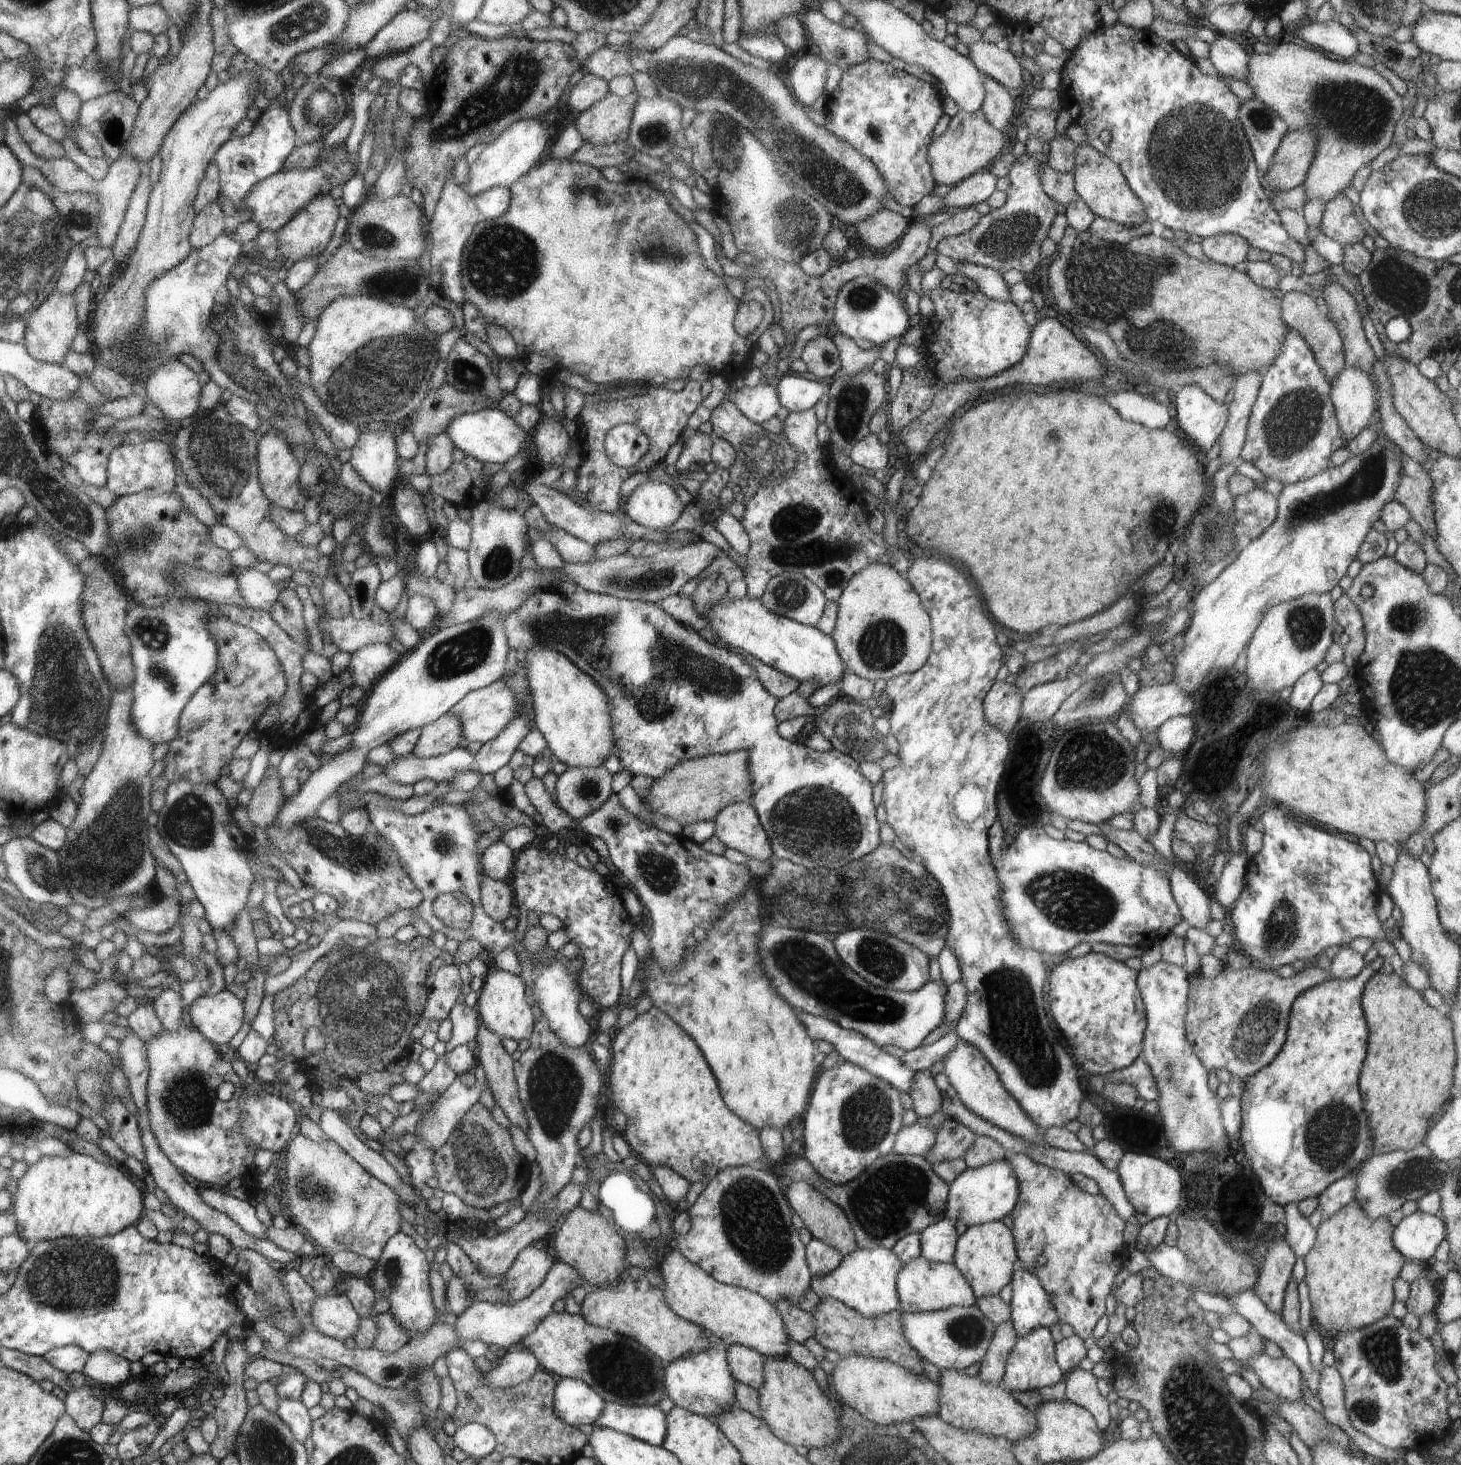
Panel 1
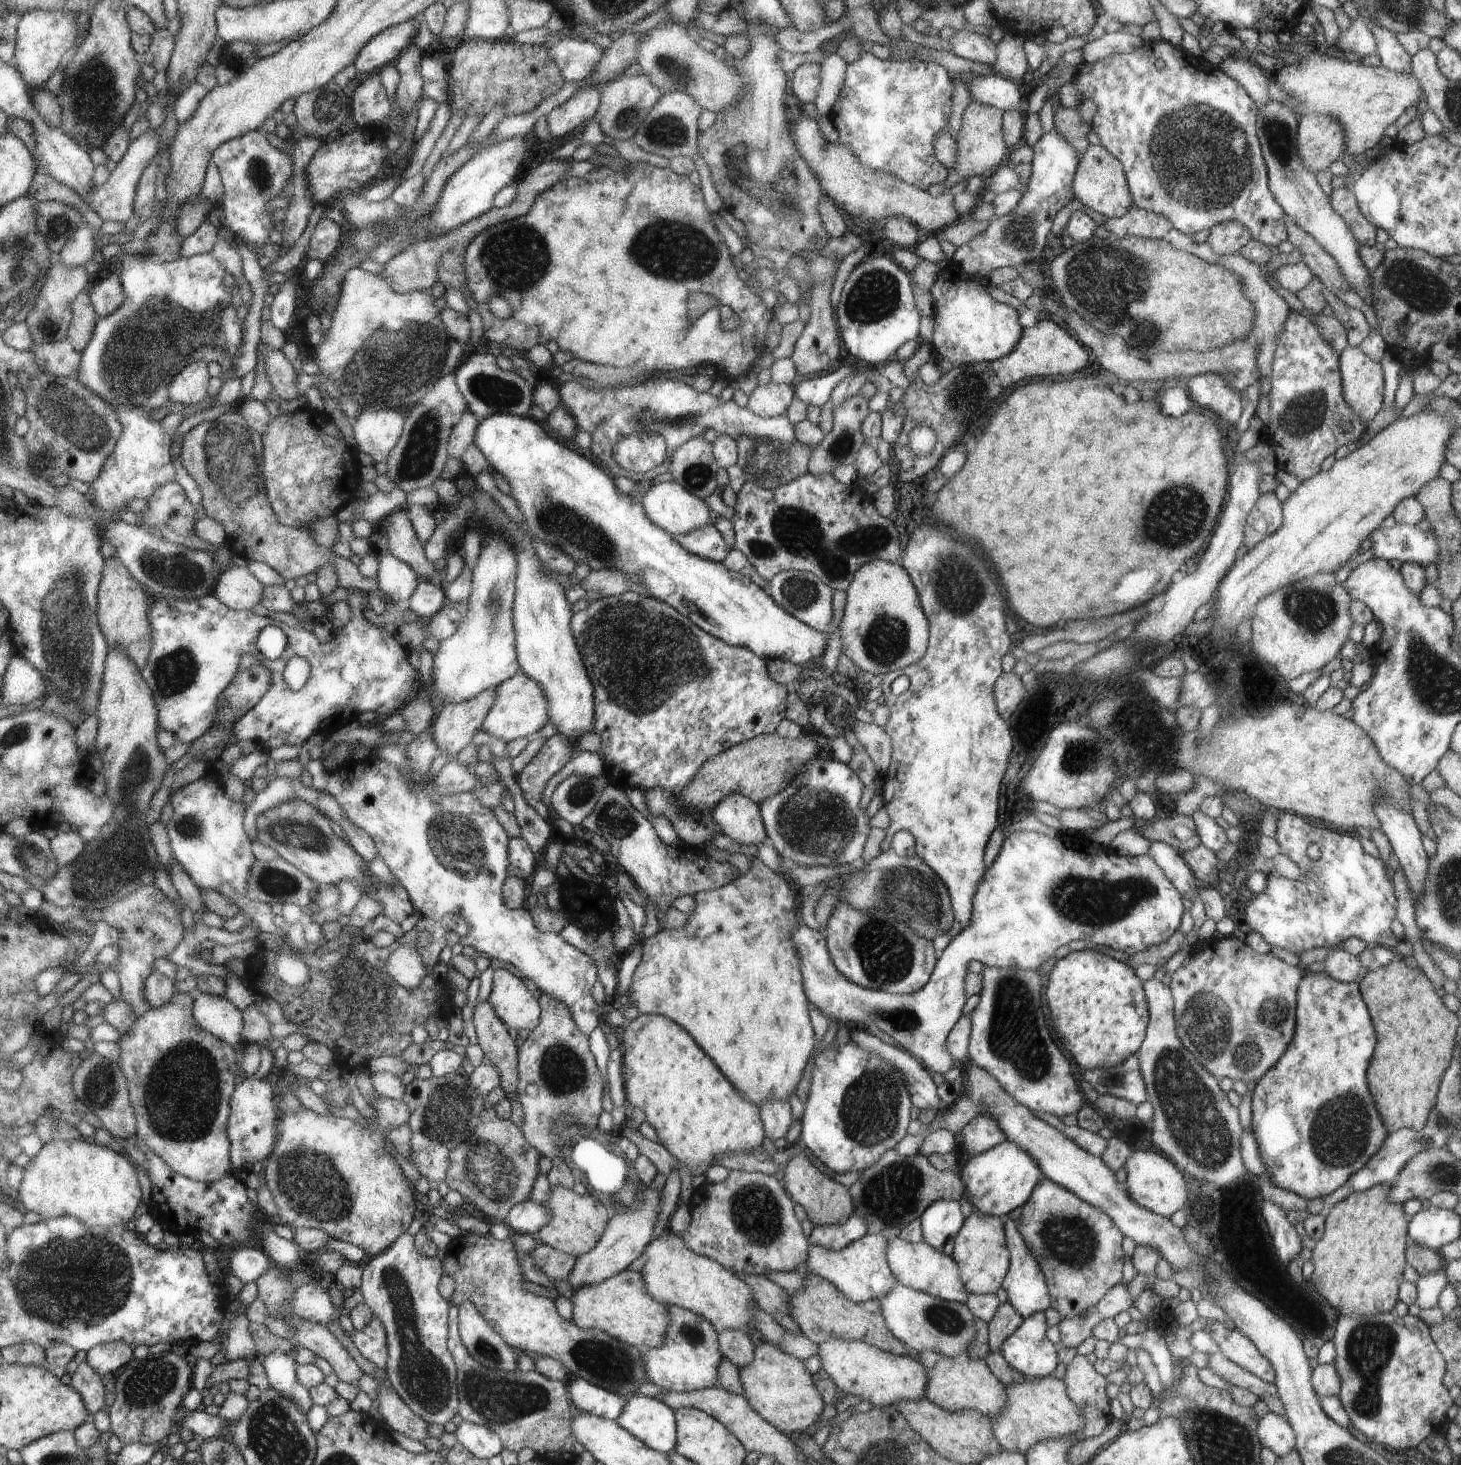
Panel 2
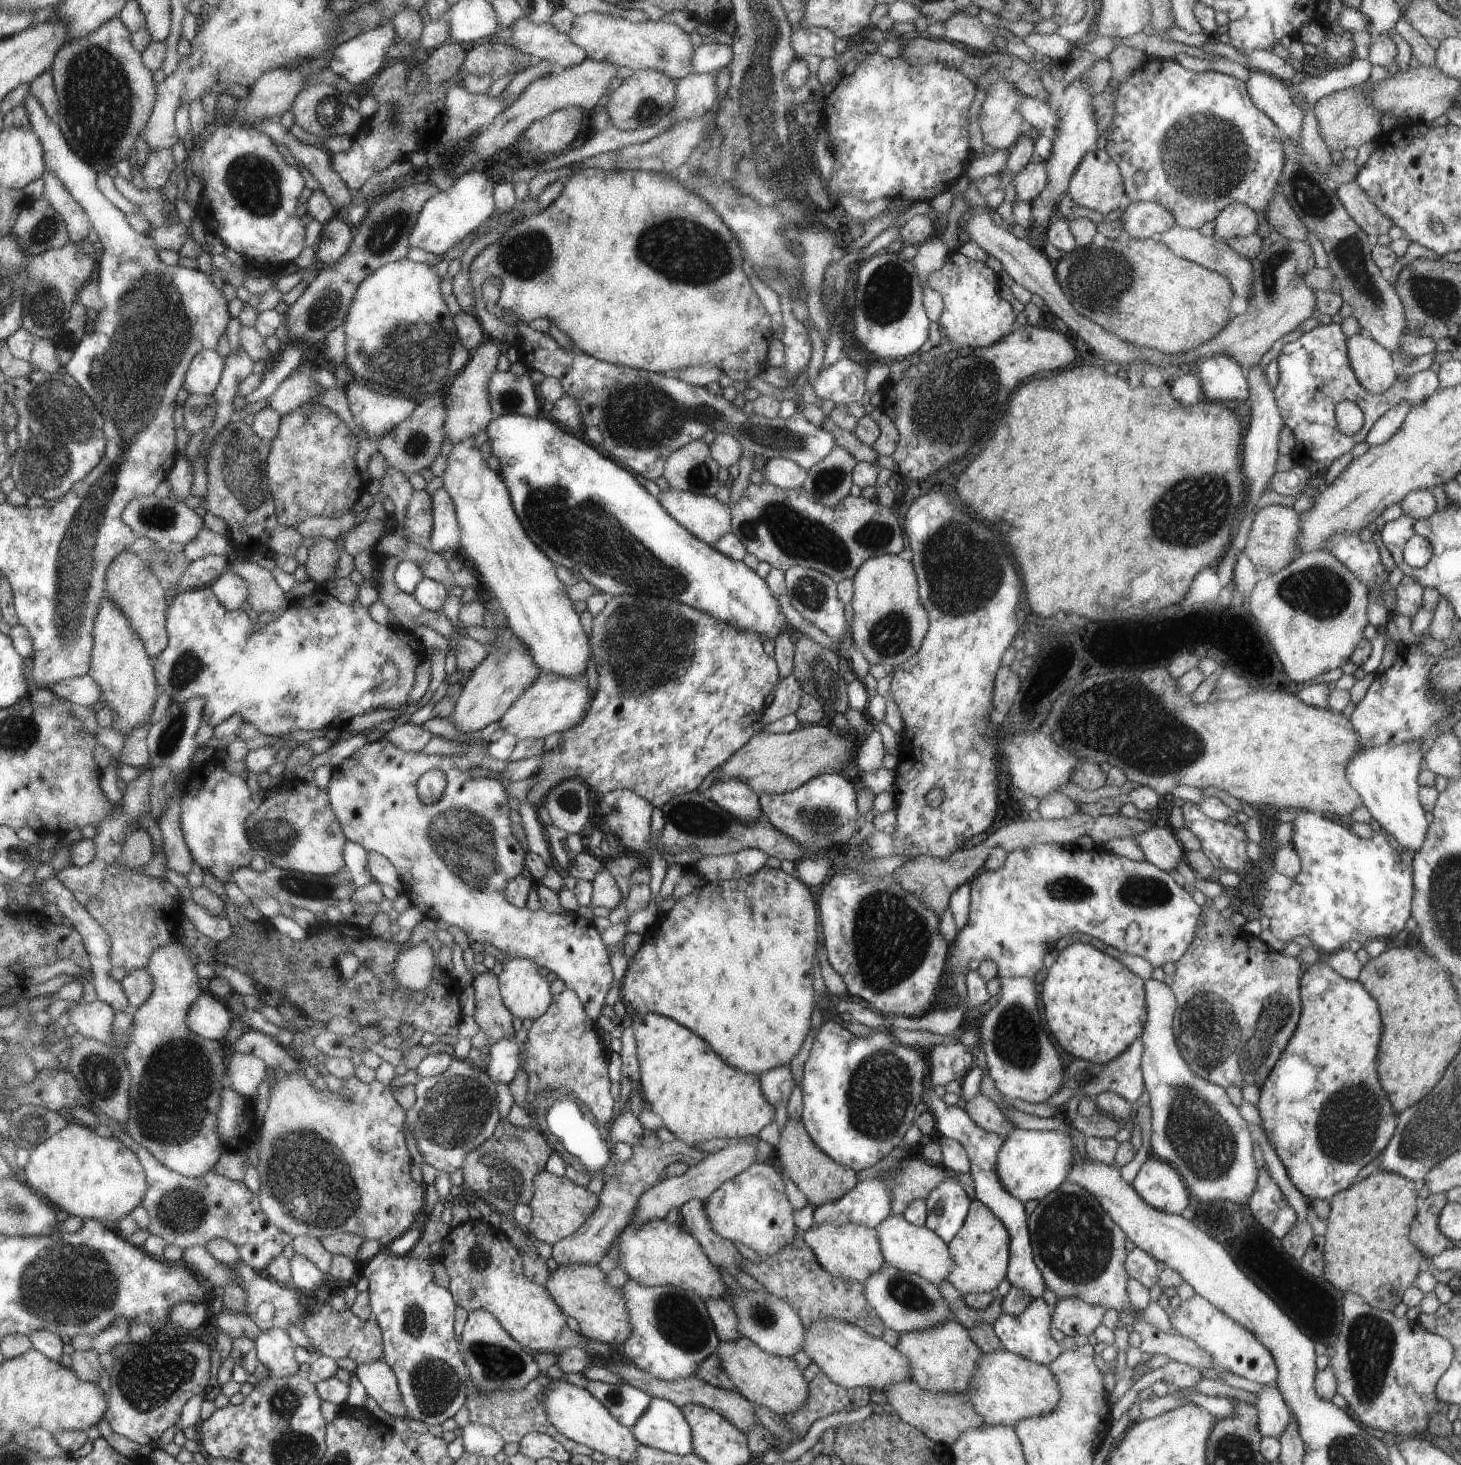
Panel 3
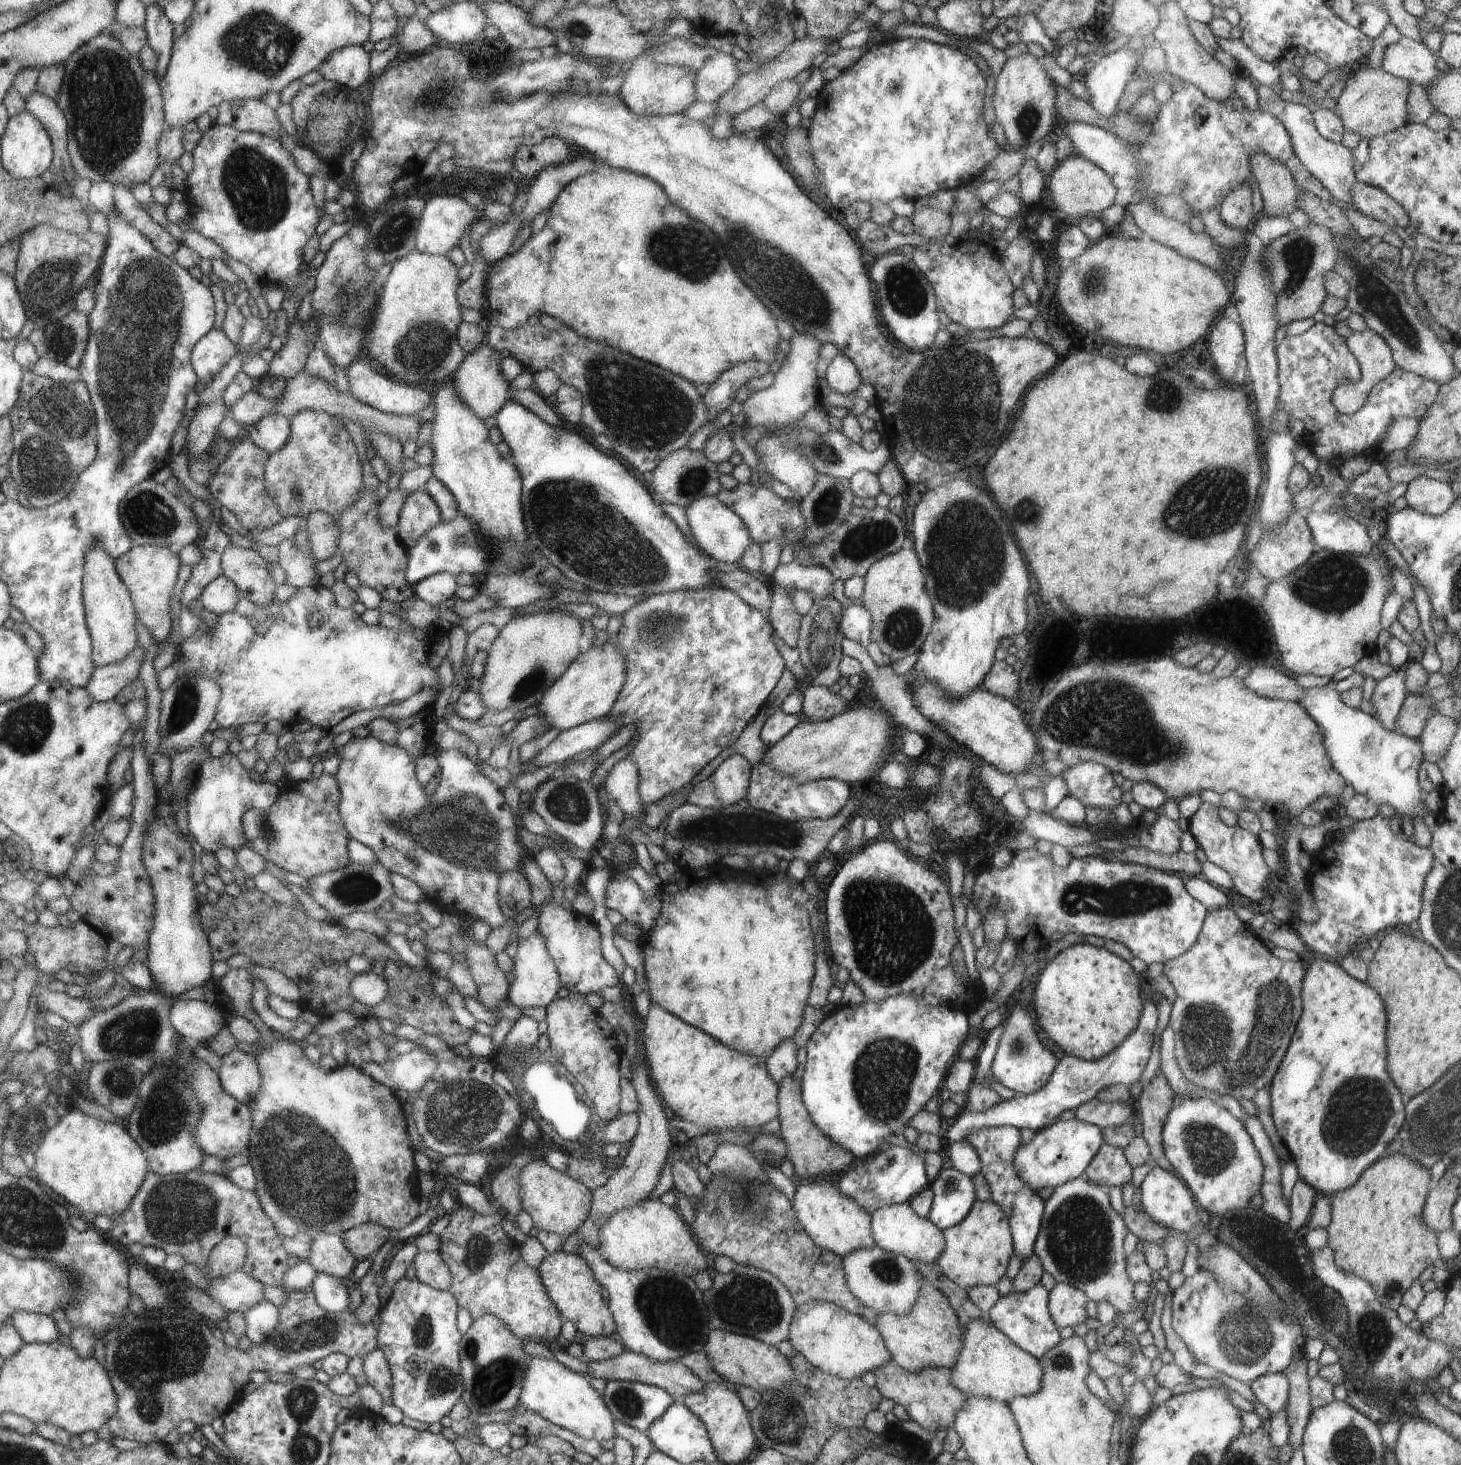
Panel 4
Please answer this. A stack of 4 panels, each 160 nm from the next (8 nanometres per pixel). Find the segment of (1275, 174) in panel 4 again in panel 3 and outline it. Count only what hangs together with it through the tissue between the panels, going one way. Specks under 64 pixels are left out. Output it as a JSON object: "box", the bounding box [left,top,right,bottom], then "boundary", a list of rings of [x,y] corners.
{"box":[1266,180,1311,242],"boundary":[[[1280,180],[1274,188],[1274,194],[1272,194],[1272,200],[1270,200],[1266,212],[1268,212],[1268,216],[1266,216],[1268,224],[1284,238],[1300,240],[1300,242],[1307,242],[1311,238],[1302,220],[1298,218],[1298,214],[1294,212],[1292,206],[1288,203],[1288,198],[1284,196],[1284,192],[1280,188]]]}

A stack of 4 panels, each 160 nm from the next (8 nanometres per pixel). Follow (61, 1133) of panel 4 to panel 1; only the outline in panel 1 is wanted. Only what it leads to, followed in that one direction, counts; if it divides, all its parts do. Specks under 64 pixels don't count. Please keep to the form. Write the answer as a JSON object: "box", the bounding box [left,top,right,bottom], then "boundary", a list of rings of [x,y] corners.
{"box":[12,1150,142,1241],"boundary":[[[70,1150],[70,1156],[43,1156],[33,1166],[29,1166],[24,1177],[18,1181],[18,1189],[14,1192],[12,1213],[16,1216],[18,1232],[15,1233],[22,1241],[56,1240],[66,1236],[81,1238],[92,1236],[113,1236],[136,1225],[142,1214],[142,1194],[138,1188],[128,1182],[128,1176],[116,1168],[117,1163],[98,1162],[92,1156]]]}

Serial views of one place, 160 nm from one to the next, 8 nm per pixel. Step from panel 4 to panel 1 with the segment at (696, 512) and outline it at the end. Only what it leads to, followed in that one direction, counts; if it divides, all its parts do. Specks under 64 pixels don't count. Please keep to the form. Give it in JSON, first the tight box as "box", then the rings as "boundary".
{"box":[624,480,684,531],"boundary":[[[648,480],[629,494],[624,513],[639,525],[663,531],[680,518],[684,508],[670,485]]]}

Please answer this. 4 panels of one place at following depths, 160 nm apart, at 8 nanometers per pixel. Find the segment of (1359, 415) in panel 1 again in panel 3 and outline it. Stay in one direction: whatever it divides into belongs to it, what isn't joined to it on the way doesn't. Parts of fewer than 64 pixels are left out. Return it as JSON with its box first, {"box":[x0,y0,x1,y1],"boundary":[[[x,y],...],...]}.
{"box":[1347,334,1397,394],"boundary":[[[1356,334],[1348,338],[1347,354],[1352,370],[1364,390],[1382,394],[1397,380],[1391,353],[1369,335]]]}

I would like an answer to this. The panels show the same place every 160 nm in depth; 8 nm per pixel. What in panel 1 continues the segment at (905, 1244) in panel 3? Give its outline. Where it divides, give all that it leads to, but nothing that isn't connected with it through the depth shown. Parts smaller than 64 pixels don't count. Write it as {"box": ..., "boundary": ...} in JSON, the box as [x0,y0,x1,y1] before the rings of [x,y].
{"box":[897,1255,977,1311],"boundary":[[[922,1255],[903,1265],[897,1276],[897,1293],[900,1295],[900,1309],[904,1311],[941,1311],[951,1306],[974,1307],[977,1303],[977,1296],[957,1266],[950,1263],[933,1263]]]}

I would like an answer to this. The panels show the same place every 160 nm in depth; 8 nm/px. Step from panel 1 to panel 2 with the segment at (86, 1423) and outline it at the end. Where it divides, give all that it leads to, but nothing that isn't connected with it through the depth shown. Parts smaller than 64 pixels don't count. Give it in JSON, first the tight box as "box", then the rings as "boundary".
{"box":[69,1362,109,1419],"boundary":[[[88,1362],[78,1364],[78,1368],[72,1374],[69,1386],[81,1392],[82,1398],[85,1399],[90,1410],[90,1419],[93,1418],[95,1413],[103,1410],[109,1401],[102,1378],[103,1376],[98,1374]]]}

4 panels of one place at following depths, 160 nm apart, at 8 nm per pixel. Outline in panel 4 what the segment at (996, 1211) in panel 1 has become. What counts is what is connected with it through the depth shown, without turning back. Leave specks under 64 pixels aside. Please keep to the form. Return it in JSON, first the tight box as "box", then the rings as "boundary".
{"box":[1014,1118,1103,1190],"boundary":[[[1076,1118],[1066,1122],[1057,1120],[1051,1126],[1036,1132],[1036,1136],[1028,1144],[1020,1146],[1014,1156],[1014,1168],[1020,1180],[1027,1186],[1032,1186],[1032,1190],[1056,1189],[1070,1180],[1083,1177],[1103,1144],[1102,1128]]]}

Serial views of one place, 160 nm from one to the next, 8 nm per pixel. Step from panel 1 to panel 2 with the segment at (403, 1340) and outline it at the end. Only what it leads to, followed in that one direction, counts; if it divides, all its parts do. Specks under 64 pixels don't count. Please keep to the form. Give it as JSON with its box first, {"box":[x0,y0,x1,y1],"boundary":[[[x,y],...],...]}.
{"box":[346,1318,389,1369],"boundary":[[[378,1318],[370,1320],[362,1330],[355,1330],[351,1334],[346,1332],[346,1336],[352,1340],[362,1357],[380,1369],[387,1366],[389,1356],[387,1338],[384,1326]]]}

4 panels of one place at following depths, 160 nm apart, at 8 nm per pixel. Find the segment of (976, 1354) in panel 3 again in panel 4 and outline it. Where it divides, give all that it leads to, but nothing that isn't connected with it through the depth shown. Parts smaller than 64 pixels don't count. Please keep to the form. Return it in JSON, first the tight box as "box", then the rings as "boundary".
{"box":[874,1277,962,1372],"boundary":[[[922,1277],[920,1282],[922,1286],[913,1310],[906,1312],[904,1316],[892,1312],[878,1312],[874,1326],[884,1336],[885,1346],[893,1355],[892,1361],[904,1367],[906,1371],[922,1372],[930,1366],[944,1366],[950,1371],[962,1350],[961,1323],[946,1296]]]}

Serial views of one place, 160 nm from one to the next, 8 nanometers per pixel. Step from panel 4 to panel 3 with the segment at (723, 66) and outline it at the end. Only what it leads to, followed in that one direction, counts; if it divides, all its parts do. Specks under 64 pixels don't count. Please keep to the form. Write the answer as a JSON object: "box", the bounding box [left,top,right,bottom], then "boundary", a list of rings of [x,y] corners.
{"box":[671,73,718,123],"boundary":[[[691,73],[677,80],[677,101],[671,110],[676,123],[706,114],[718,100],[713,73]]]}

